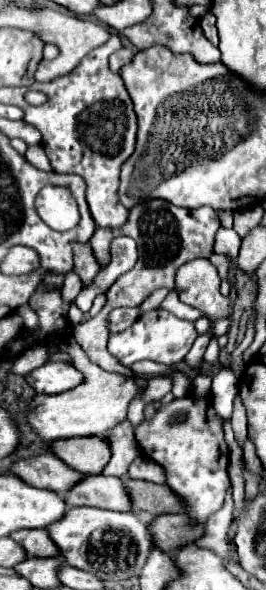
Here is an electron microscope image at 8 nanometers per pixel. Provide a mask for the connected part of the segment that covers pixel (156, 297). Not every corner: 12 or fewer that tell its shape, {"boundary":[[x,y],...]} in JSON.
{"boundary":[[166,288],[155,290],[140,306],[139,318],[160,307]]}

